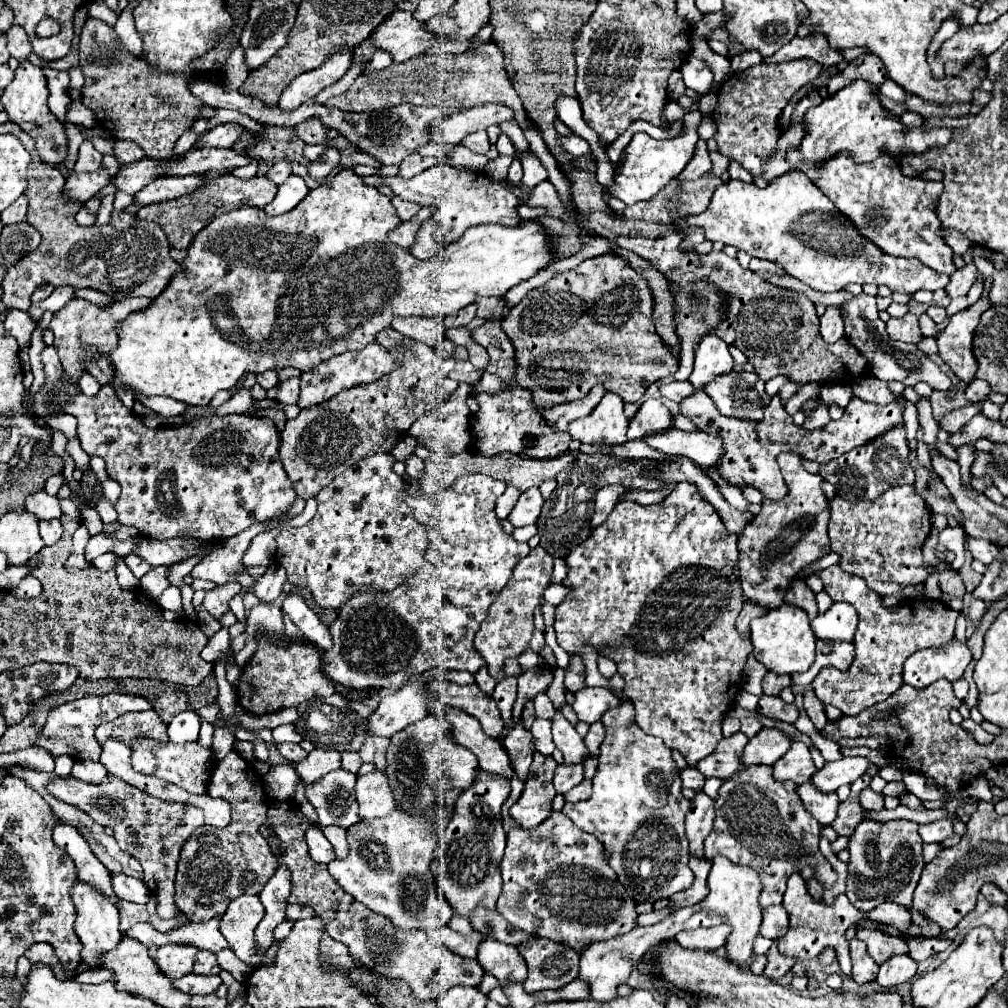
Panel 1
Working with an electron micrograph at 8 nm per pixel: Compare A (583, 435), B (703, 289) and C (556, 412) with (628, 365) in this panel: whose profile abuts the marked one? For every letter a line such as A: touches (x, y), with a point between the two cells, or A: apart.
A: touches (617, 394)
B: touches (678, 365)
C: touches (577, 399)

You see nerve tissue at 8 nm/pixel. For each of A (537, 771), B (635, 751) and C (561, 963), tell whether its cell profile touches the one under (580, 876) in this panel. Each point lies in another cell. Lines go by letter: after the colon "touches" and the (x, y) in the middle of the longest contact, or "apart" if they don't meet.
A: touches (534, 826)
B: touches (604, 854)
C: touches (559, 942)

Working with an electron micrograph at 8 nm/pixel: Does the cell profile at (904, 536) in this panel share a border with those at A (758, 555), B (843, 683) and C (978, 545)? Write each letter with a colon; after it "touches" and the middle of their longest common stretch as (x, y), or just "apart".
A: touches (827, 524)
B: touches (861, 578)
C: apart

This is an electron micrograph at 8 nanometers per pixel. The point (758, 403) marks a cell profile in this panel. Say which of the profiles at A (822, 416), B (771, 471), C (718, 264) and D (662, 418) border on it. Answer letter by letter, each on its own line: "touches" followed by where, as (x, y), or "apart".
A: apart
B: touches (734, 416)
C: touches (758, 376)
D: apart

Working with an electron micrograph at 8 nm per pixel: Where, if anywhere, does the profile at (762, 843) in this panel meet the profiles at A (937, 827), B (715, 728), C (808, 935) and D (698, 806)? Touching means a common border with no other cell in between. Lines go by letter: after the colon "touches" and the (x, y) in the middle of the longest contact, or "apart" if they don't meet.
A: apart
B: apart
C: touches (786, 885)
D: touches (709, 831)

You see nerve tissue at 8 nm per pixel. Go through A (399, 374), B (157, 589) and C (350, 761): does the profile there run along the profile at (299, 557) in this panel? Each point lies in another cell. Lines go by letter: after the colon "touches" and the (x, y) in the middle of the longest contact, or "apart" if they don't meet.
A: touches (350, 466)
B: apart
C: apart

